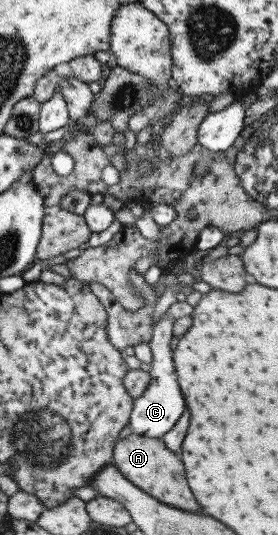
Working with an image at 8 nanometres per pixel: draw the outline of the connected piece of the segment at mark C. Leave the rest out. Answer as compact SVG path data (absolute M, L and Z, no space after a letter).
M163 314L159 323L154 326L153 339L148 343L151 352L153 352L153 359L150 362L151 370L148 372L150 377L149 385L147 385L147 389L143 394L138 398L134 398L133 409L128 423L132 433L137 435L162 438L169 429L173 429L173 425L177 423L177 419L185 411L185 401L183 401L183 395L181 395L179 385L177 385L177 375L175 375L172 351L169 346L169 342L173 339L174 321L172 315Z

